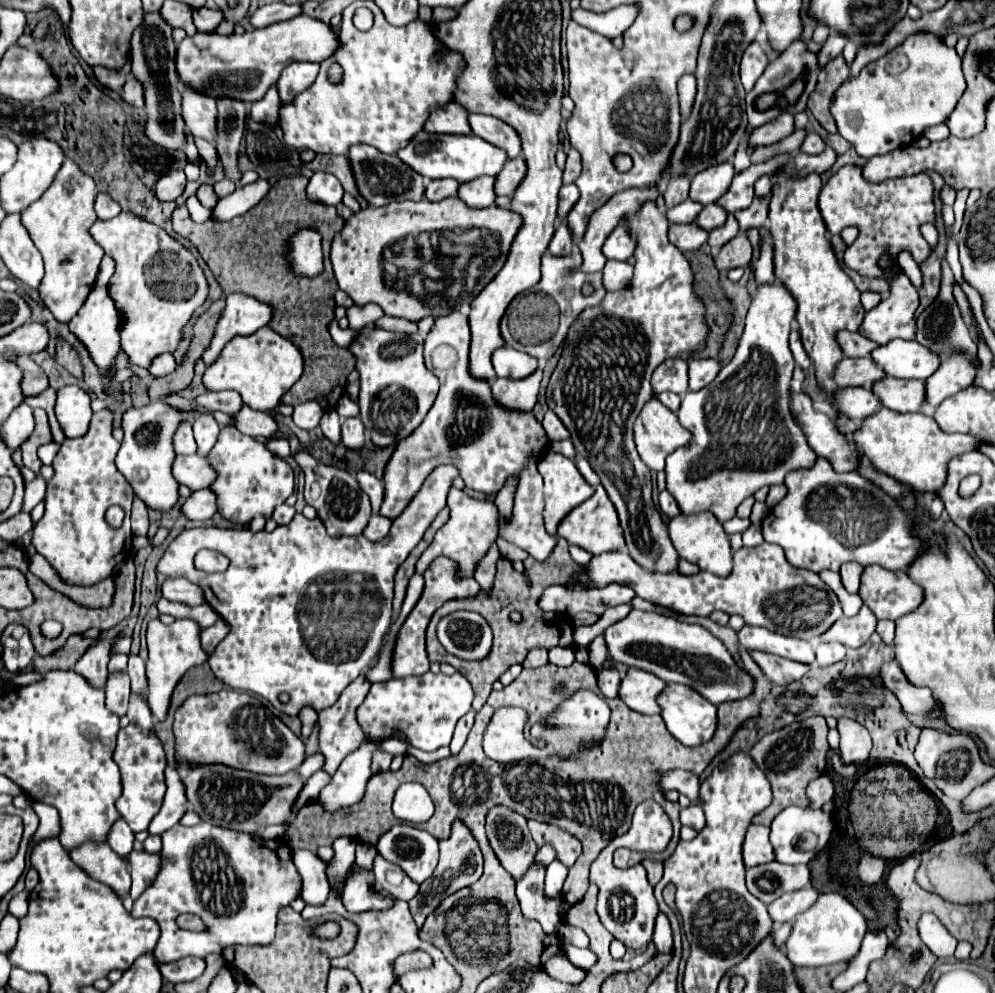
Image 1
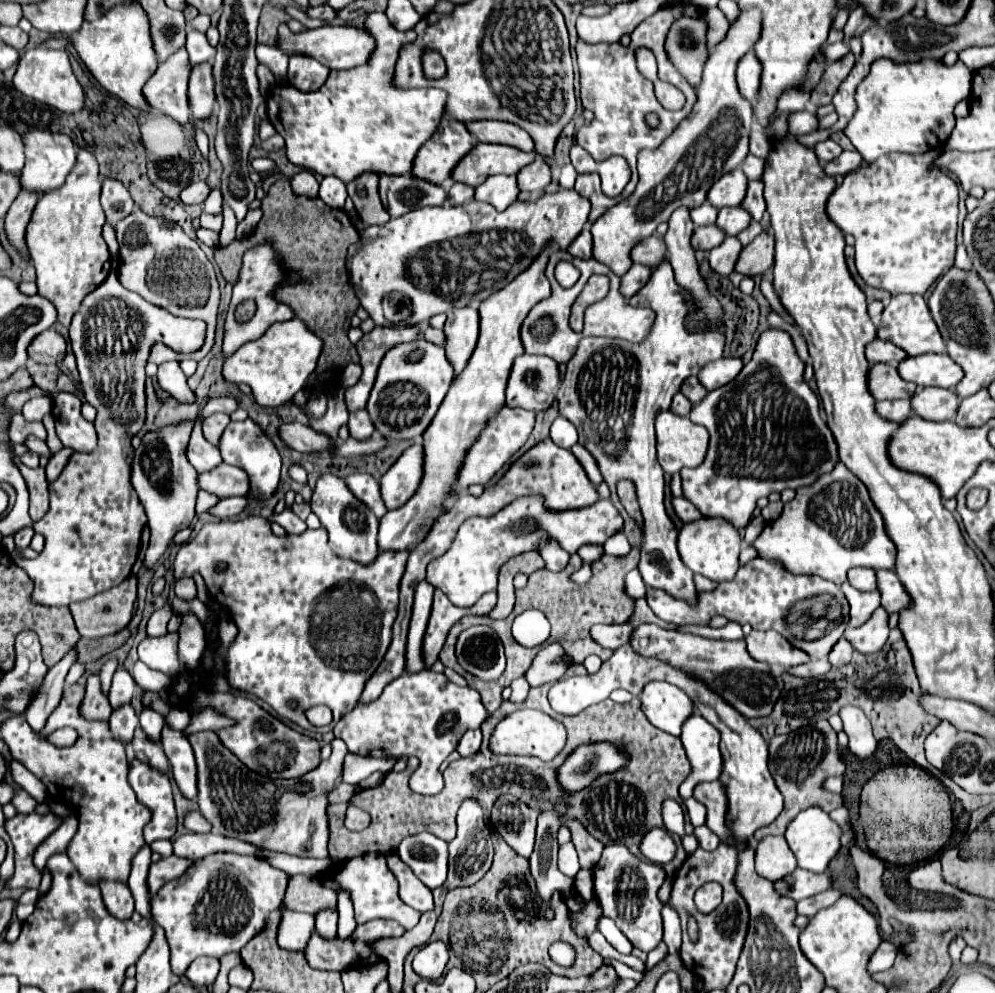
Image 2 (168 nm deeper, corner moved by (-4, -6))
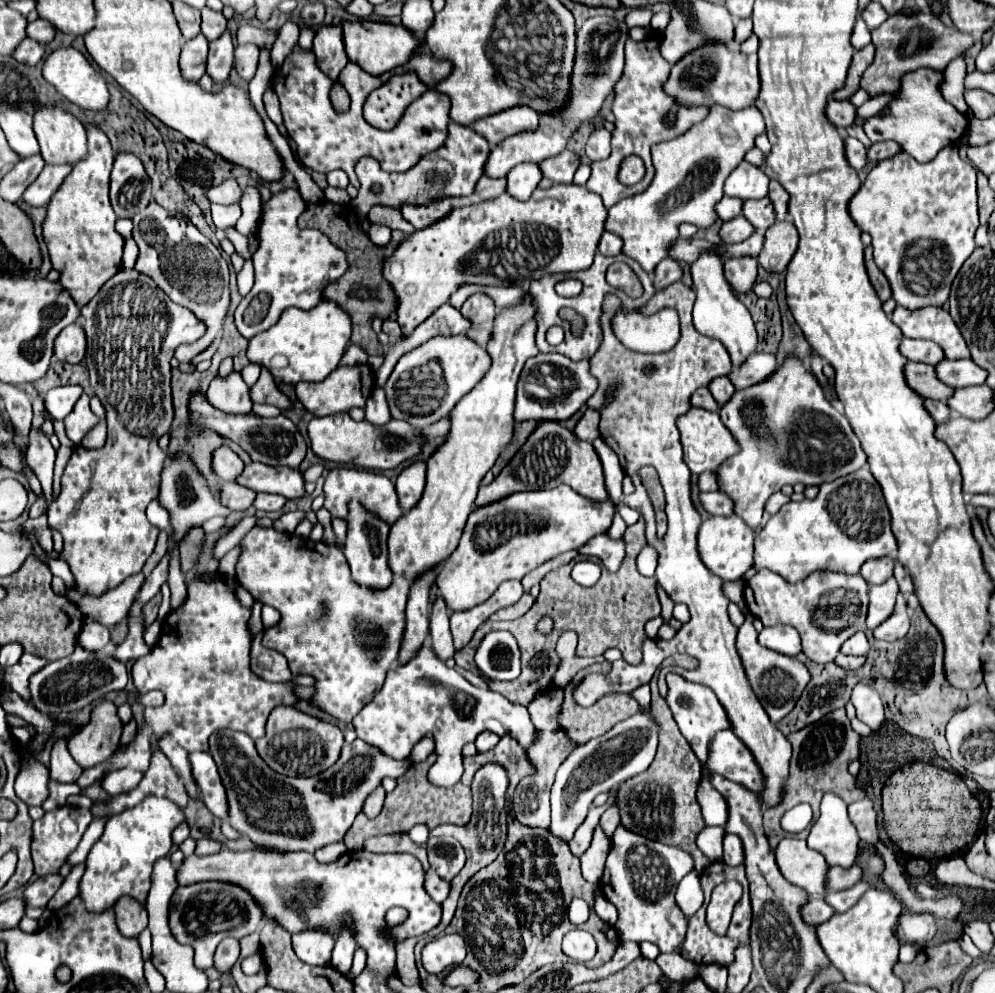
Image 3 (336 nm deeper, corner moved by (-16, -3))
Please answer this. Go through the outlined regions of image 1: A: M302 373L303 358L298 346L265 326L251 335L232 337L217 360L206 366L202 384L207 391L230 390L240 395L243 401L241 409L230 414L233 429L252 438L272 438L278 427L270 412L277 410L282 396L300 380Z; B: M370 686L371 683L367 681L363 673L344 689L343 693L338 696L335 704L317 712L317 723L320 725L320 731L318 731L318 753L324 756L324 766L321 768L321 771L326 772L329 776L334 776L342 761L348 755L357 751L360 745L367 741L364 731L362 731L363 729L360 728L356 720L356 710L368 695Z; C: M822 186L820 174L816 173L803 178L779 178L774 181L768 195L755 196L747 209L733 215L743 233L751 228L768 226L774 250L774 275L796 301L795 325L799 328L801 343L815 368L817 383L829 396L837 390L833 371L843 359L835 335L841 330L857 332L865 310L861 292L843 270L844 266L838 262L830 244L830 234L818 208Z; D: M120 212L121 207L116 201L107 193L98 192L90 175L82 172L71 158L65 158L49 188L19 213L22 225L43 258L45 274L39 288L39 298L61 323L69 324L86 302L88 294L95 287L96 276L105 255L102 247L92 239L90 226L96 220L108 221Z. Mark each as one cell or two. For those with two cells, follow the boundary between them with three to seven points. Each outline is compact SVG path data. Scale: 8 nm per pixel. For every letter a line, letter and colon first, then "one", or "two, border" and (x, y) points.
A: two, border (243, 404), (247, 404), (254, 410), (269, 412)
B: one
C: two, border (771, 192), (768, 202), (768, 225)
D: two, border (99, 192), (94, 199), (94, 212), (97, 219)

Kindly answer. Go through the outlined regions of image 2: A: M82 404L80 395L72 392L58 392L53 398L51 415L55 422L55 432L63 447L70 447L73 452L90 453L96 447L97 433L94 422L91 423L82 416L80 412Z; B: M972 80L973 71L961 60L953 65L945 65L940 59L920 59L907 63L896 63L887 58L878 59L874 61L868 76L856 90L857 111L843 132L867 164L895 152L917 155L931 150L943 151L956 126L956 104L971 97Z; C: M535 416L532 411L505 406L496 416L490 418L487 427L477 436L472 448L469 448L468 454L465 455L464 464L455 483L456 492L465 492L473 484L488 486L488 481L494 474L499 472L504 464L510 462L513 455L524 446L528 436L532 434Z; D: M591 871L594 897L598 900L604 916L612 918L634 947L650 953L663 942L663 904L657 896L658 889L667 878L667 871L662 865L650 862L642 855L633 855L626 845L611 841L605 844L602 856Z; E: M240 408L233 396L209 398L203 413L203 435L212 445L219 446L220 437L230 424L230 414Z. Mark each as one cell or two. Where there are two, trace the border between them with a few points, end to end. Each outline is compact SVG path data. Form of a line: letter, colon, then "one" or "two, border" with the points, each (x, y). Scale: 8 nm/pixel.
A: one
B: one
C: one
D: one
E: two, border (229, 416), (224, 412), (217, 411), (202, 419)

